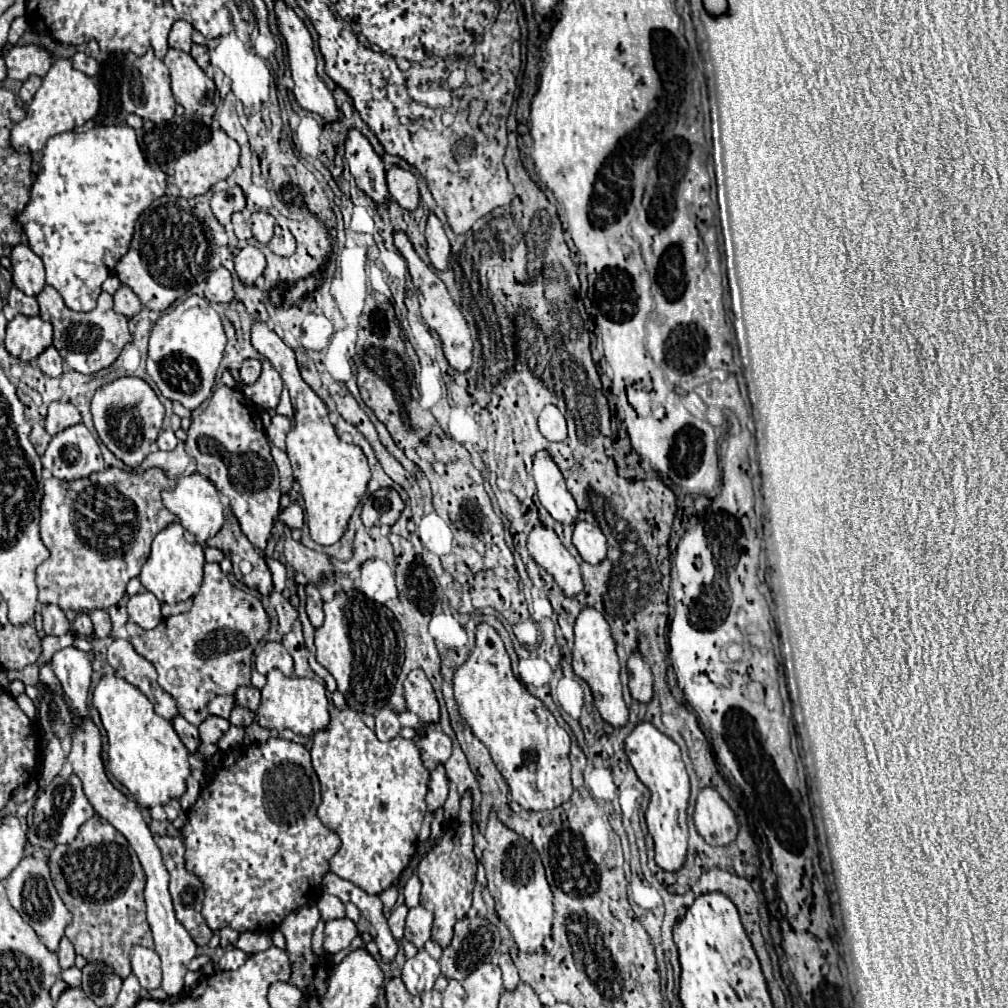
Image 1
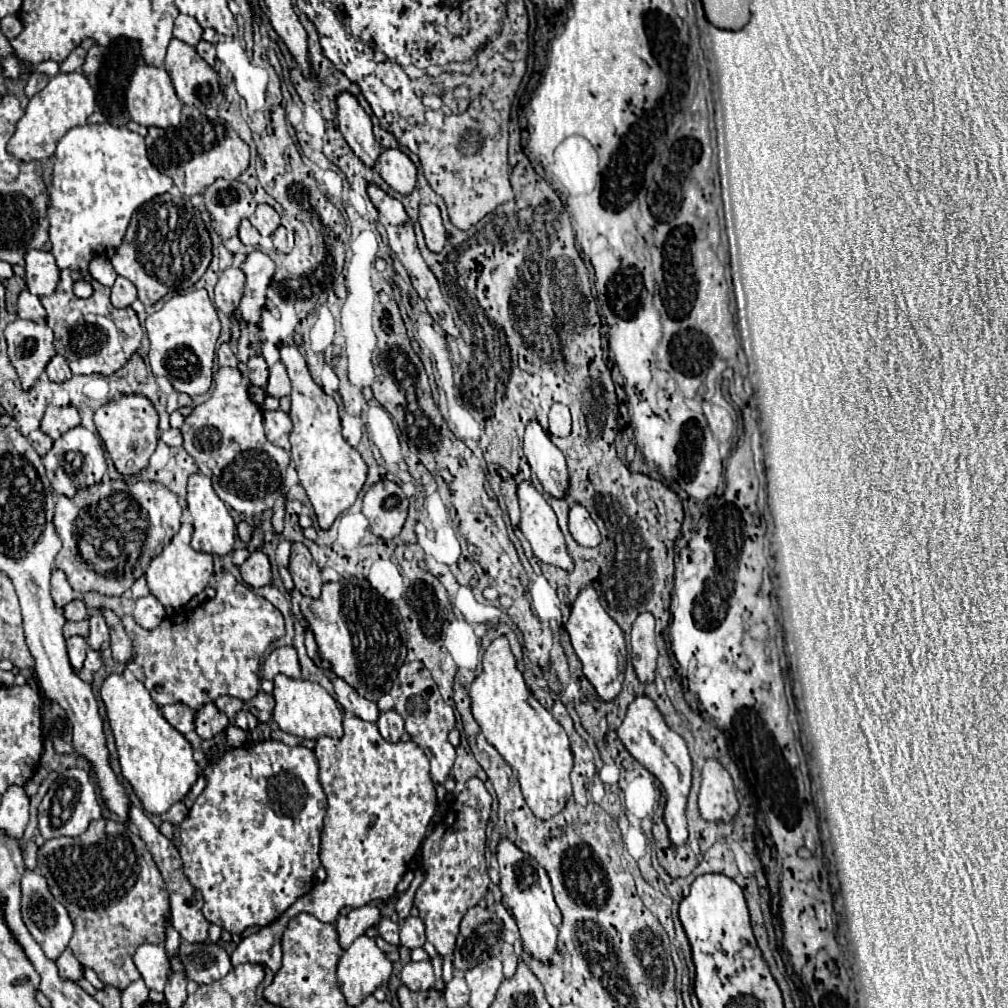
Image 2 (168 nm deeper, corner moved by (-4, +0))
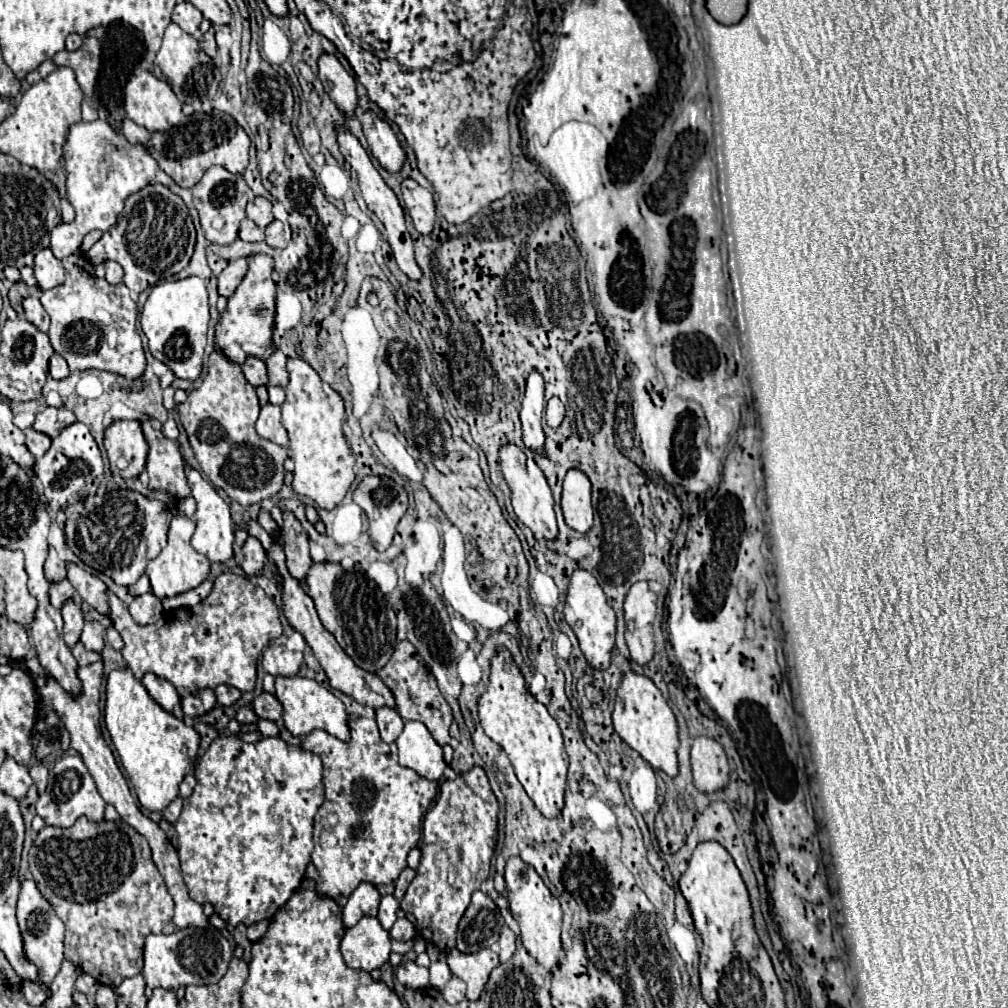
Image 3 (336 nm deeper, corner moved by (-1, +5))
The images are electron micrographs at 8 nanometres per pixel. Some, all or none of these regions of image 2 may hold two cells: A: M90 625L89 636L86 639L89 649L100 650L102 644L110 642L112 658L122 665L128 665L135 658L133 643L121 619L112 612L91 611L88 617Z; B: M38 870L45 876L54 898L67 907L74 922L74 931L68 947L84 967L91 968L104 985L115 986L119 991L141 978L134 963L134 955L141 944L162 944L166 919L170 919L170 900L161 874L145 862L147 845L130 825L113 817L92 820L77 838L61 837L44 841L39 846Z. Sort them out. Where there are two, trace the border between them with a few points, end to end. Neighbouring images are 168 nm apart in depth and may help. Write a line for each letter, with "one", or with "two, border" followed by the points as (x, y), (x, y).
A: two, border (102, 611), (102, 616), (109, 630), (110, 641)
B: one

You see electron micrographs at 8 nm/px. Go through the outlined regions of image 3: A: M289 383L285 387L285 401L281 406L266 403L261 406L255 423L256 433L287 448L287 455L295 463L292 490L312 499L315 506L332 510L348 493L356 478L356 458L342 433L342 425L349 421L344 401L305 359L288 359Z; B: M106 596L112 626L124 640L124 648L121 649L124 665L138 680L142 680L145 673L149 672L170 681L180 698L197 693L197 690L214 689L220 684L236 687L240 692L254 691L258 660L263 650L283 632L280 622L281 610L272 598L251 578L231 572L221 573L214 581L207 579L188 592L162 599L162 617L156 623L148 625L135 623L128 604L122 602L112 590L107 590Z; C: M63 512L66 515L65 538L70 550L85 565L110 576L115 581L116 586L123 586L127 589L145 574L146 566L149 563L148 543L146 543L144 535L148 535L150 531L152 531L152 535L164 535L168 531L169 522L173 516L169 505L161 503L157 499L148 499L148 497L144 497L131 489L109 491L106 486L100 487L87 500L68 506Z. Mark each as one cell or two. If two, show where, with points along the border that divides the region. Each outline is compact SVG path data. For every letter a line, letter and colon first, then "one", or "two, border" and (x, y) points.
A: two, border (281, 406), (280, 417), (288, 437), (287, 447)
B: two, border (213, 581), (211, 589), (199, 603), (191, 607), (180, 607), (163, 612)
C: one

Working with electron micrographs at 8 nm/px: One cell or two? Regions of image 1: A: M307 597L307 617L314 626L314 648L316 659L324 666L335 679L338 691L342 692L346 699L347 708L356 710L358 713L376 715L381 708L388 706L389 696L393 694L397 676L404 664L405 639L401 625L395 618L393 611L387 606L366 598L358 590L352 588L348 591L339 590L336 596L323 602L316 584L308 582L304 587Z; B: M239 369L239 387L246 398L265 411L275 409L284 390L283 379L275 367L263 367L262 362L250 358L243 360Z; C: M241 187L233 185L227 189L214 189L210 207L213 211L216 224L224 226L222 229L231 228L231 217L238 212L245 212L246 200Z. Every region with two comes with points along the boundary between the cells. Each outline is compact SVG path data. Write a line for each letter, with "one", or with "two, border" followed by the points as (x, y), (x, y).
A: two, border (323, 602), (322, 623), (314, 628)
B: two, border (264, 367), (258, 378), (251, 385), (241, 384)
C: one

